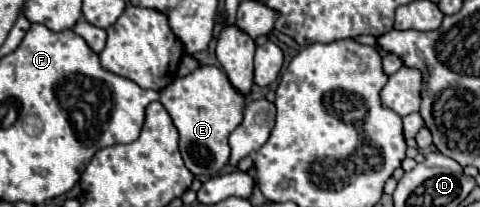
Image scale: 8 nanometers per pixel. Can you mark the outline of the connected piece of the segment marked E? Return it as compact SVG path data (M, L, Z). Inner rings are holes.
M215 65L197 67L187 77L179 77L161 91L161 103L179 131L179 151L187 169L199 177L215 177L229 163L229 133L243 121L245 95L239 93L225 71Z

